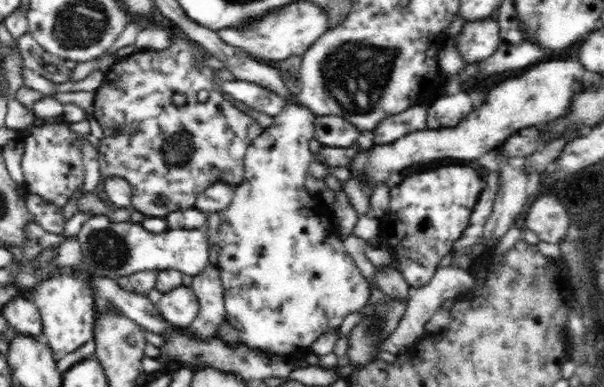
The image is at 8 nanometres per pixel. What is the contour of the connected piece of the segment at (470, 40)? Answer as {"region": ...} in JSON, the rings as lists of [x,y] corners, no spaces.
{"region":[[[492,16],[479,21],[467,21],[462,31],[455,37],[457,49],[466,63],[487,59],[497,51],[501,41],[499,23]]]}

